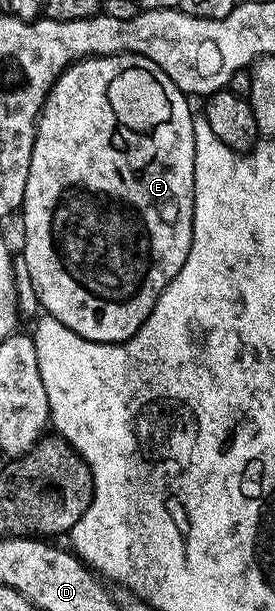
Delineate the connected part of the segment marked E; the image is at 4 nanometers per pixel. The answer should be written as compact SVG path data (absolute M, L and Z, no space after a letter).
M95 55L67 67L46 95L42 112L34 125L32 161L28 165L28 185L20 208L22 215L22 259L26 262L26 275L36 298L42 302L41 310L56 317L72 333L97 343L123 343L131 339L152 313L160 293L180 273L180 265L192 249L194 224L194 147L195 112L190 112L191 100L148 57L139 55Z

